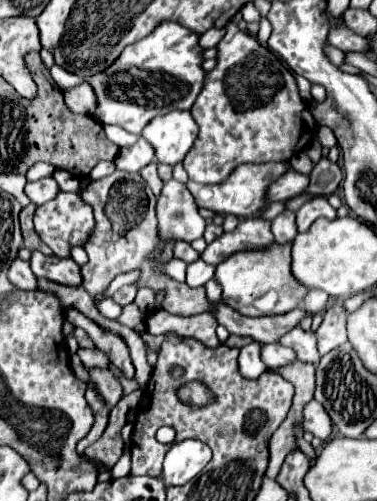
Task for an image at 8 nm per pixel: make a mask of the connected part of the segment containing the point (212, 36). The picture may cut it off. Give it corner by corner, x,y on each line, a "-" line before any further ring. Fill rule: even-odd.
209,29
205,35
201,35
201,39
199,39
199,43
201,43
201,47
217,47
217,43
219,43
219,39
225,35
225,29

